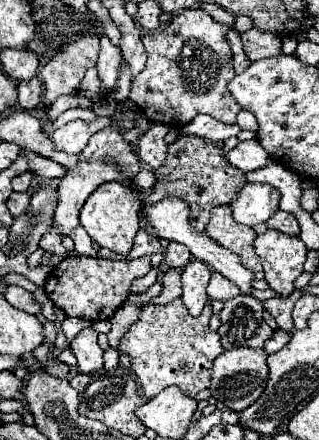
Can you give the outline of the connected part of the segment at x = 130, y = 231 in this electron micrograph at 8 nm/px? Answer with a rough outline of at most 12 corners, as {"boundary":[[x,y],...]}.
{"boundary":[[100,185],[80,225],[100,245],[128,255],[140,229],[126,185]]}

